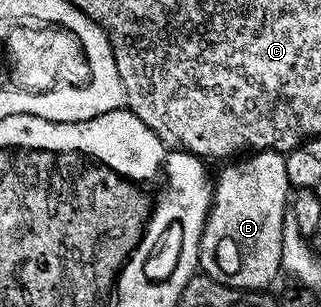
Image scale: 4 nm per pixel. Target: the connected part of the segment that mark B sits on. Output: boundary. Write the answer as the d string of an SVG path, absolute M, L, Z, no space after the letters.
M252 152L247 158L240 158L235 162L225 163L223 167L221 167L225 168L221 170L220 177L215 177L212 206L208 210L208 221L204 224L204 233L200 239L200 263L198 265L199 271L203 273L203 275L214 278L214 282L222 282L226 286L234 286L235 288L264 290L269 287L267 284L270 283L276 275L281 275L282 230L284 229L284 217L290 208L290 185L288 183L284 158L285 153L283 152Z

